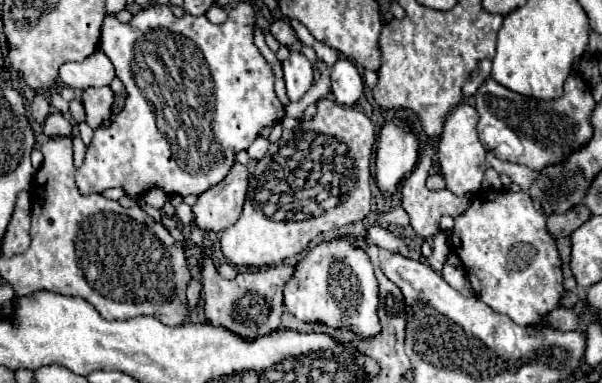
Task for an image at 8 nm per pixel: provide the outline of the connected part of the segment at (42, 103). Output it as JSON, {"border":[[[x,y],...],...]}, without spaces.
{"border":[[[36,94],[32,104],[30,104],[30,114],[32,114],[32,120],[42,124],[46,120],[46,116],[50,114],[50,104],[48,104],[48,98],[42,96],[42,94]]]}

